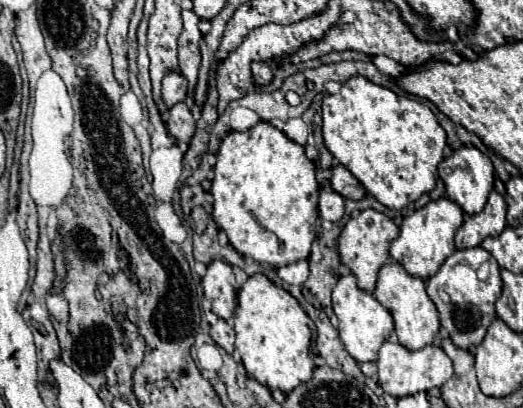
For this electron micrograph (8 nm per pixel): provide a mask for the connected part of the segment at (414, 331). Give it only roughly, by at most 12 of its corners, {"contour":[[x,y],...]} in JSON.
{"contour":[[397,262],[379,270],[373,294],[393,316],[407,350],[439,332],[439,314],[421,278]]}

